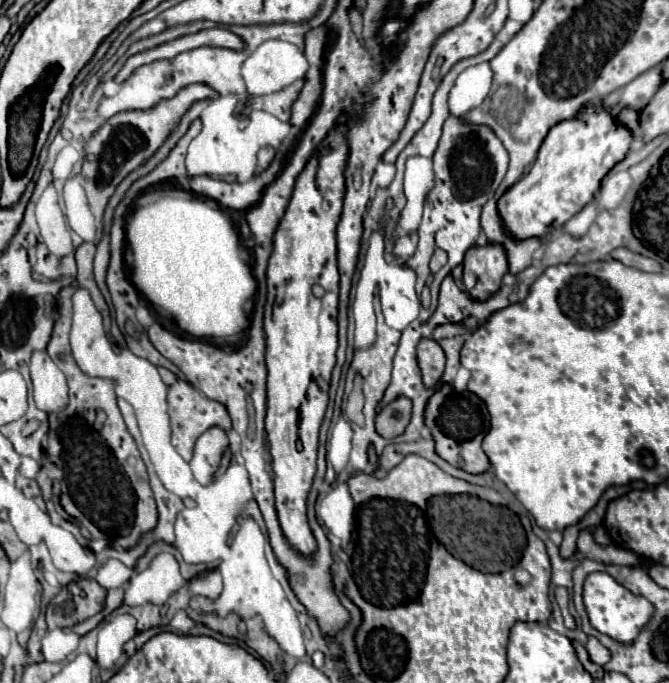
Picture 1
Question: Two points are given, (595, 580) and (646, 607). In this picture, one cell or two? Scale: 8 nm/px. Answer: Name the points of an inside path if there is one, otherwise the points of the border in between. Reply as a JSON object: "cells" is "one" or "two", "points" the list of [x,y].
{"cells":"one","points":[[609,594],[617,613]]}

